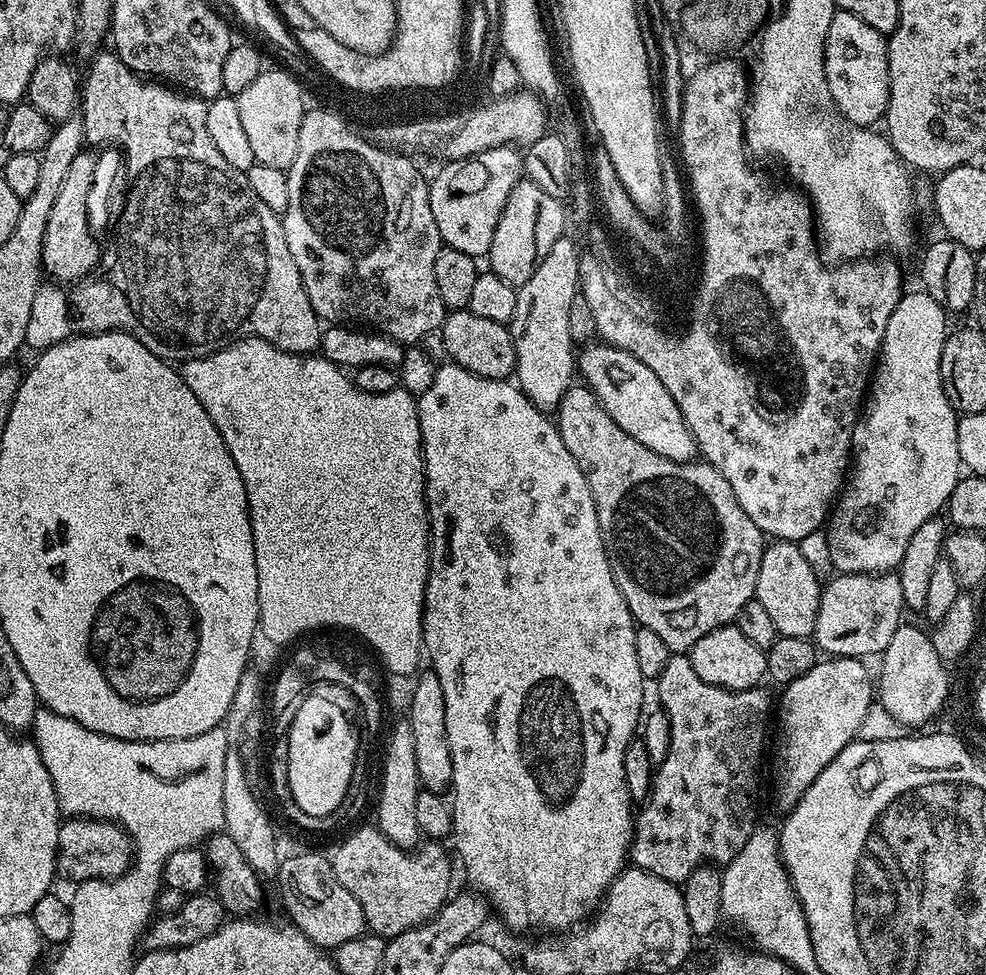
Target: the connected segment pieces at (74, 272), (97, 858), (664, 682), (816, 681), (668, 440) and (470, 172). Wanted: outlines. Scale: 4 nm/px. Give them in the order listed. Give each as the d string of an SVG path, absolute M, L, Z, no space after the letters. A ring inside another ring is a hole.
M88 150L80 151L74 162L67 169L66 178L63 179L62 188L58 192L58 198L54 201L53 209L50 212L49 221L46 224L45 240L42 242L41 262L42 272L49 281L60 286L72 286L80 280L100 260L100 248L96 245L97 238L89 229L87 198L90 193L90 186L94 180L94 168L96 156Z
M68 818L61 823L58 830L58 846L56 847L56 870L61 877L65 876L66 879L72 880L71 882L79 882L81 880L110 880L114 876L120 876L128 868L132 862L134 849L132 847L132 840L128 837L128 833L120 827L119 824L112 824L109 820L89 820L87 818Z
M674 654L668 659L654 688L660 691L662 711L670 722L670 750L655 769L652 792L635 813L630 860L635 867L680 886L695 868L729 864L758 827L756 791L760 788L760 759L764 756L764 735L768 732L768 707L771 704L773 707L774 700L760 686L732 692L702 682L684 654Z
M841 656L839 658L824 658L813 666L807 674L802 674L802 678L794 678L794 682L783 685L784 692L778 696L778 708L780 704L780 753L776 756L776 796L780 799L780 804L784 810L791 809L793 804L800 800L800 795L806 791L814 782L814 778L818 778L818 774L822 774L822 770L826 770L826 766L834 759L839 752L845 748L847 744L851 744L857 739L859 734L859 726L862 725L862 720L866 718L867 711L870 710L874 703L874 676L868 673L868 668L863 659L853 658L851 656Z
M594 340L579 351L577 369L606 414L610 414L610 418L630 434L630 438L642 442L642 446L654 450L654 454L670 458L670 462L690 464L697 459L696 439L686 426L682 410L678 410L678 402L670 398L670 390L662 386L654 370L644 362L628 351Z
M515 147L488 148L465 160L448 160L428 185L430 210L438 222L440 239L447 247L477 258L487 257L498 218L510 198L510 190L522 179L524 162Z

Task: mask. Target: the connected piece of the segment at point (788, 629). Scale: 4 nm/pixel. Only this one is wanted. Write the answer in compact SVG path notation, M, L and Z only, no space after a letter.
M776 540L765 547L754 599L762 602L762 607L769 612L779 635L802 638L815 633L821 591L821 577L817 576L810 562L802 558L799 543Z

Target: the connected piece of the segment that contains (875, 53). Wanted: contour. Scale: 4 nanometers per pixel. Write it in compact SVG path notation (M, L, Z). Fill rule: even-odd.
M838 10L830 22L830 34L826 34L824 77L835 111L849 125L875 125L875 120L887 113L890 98L888 41L885 33L874 30L870 22L862 22L862 18L854 14Z

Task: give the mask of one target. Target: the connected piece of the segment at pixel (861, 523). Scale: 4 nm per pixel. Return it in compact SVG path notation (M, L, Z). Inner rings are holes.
M923 290L905 291L900 297L886 334L880 343L878 363L870 377L870 387L862 405L859 420L852 431L850 475L836 497L835 505L826 521L826 535L830 558L837 573L866 572L888 574L899 569L902 554L914 538L914 530L922 522L933 519L945 507L962 475L956 424L958 413L946 398L942 386L942 346L950 325L949 313L930 294Z

